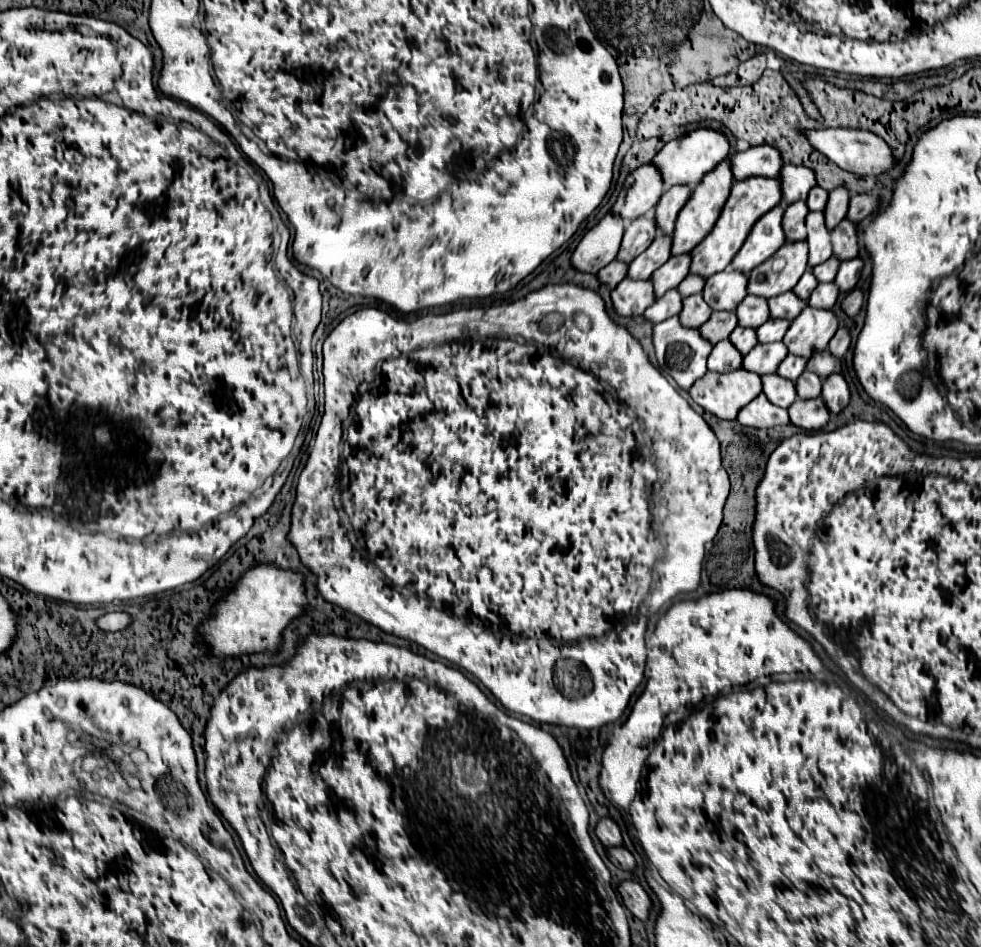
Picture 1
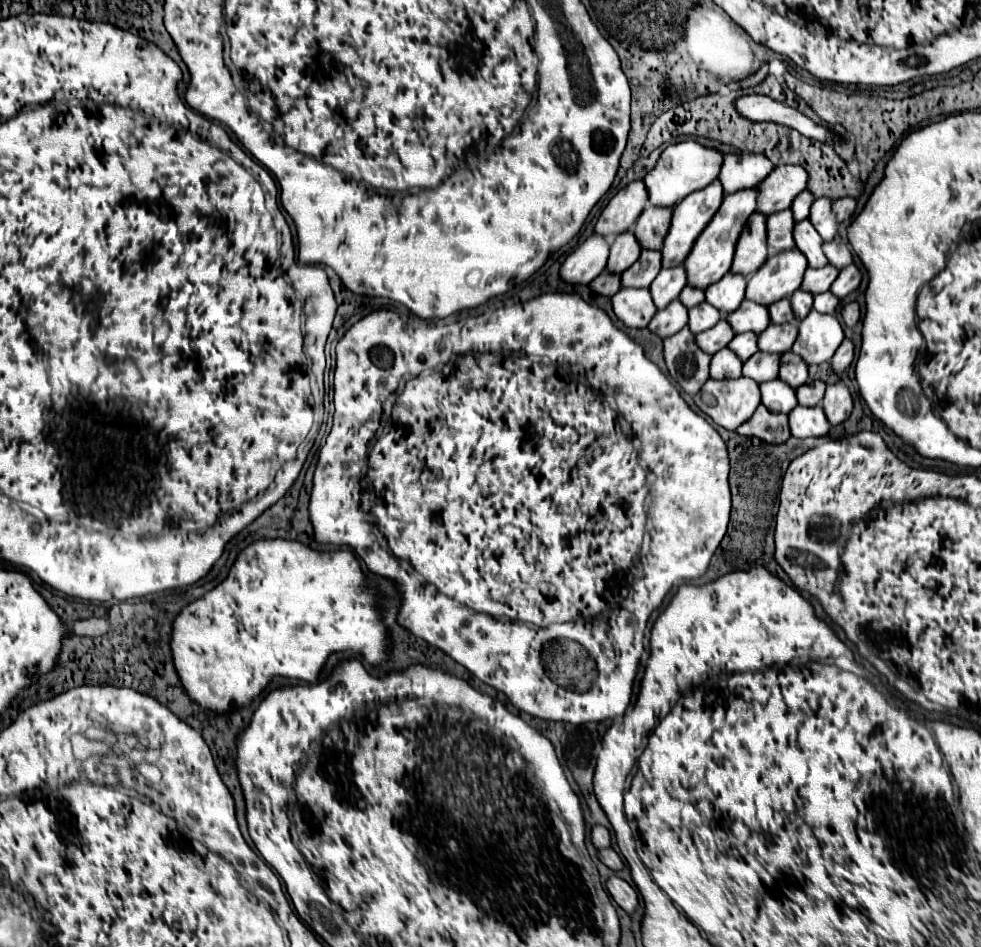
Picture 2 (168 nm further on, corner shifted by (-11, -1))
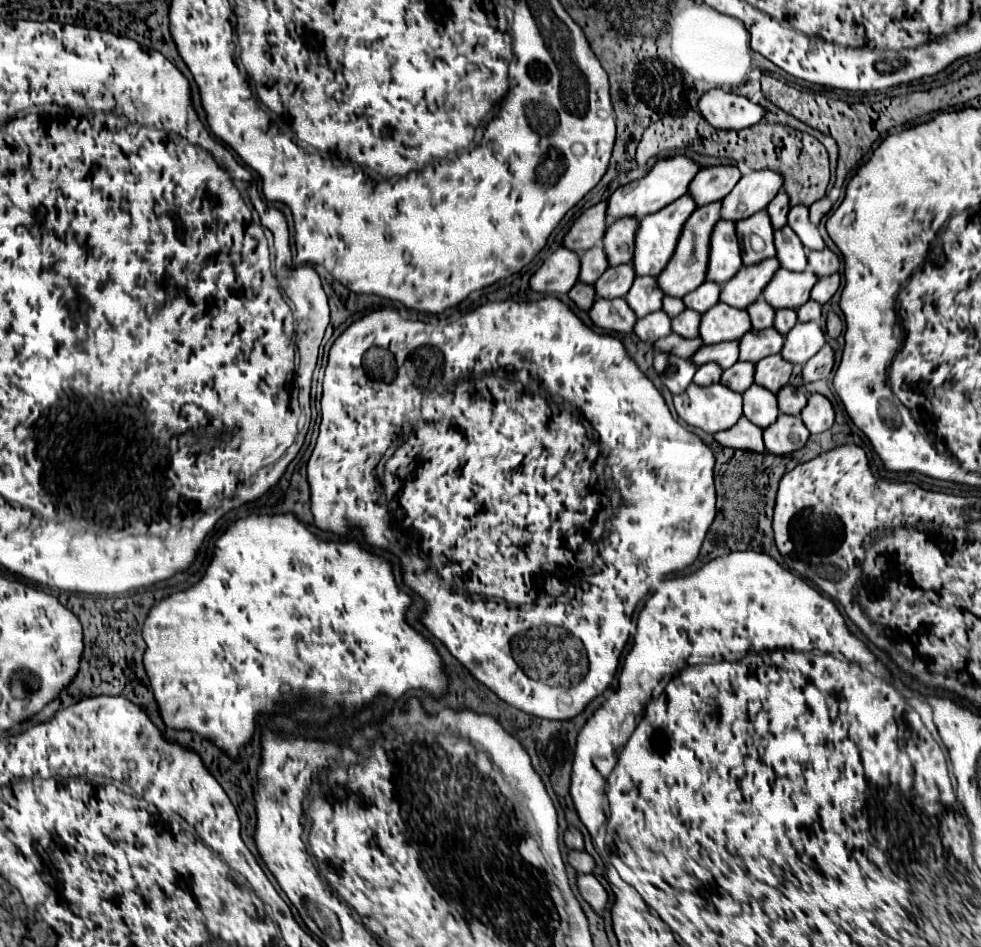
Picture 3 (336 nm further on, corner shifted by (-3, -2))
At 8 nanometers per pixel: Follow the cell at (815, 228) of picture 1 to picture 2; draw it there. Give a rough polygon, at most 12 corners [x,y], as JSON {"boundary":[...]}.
{"boundary":[[796,222],[794,242],[810,268],[828,264],[822,238],[808,222]]}

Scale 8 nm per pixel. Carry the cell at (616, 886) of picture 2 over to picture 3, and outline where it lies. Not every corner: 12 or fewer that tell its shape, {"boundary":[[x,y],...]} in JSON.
{"boundary":[[580,875],[580,895],[604,913],[608,891],[592,875]]}

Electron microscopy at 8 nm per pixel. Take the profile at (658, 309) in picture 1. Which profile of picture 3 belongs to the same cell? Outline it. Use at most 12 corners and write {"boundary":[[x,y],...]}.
{"boundary":[[666,311],[638,319],[634,333],[656,343],[672,333]]}

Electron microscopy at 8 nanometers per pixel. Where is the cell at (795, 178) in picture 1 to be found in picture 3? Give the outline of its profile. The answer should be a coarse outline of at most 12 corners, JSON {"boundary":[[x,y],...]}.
{"boundary":[[776,171],[746,173],[722,199],[722,219],[740,221],[780,193]]}

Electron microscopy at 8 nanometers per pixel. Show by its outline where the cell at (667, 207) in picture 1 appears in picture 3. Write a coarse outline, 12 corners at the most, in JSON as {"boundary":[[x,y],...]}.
{"boundary":[[640,221],[608,225],[604,249],[612,267],[632,261]]}

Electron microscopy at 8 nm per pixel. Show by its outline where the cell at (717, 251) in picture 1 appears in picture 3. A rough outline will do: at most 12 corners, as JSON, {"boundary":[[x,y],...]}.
{"boundary":[[722,203],[690,215],[658,277],[666,295],[684,297],[706,281],[710,237]]}

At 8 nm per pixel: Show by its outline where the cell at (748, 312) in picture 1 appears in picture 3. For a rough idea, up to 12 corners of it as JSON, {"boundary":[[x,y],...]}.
{"boundary":[[718,303],[702,315],[706,345],[742,339],[750,315]]}

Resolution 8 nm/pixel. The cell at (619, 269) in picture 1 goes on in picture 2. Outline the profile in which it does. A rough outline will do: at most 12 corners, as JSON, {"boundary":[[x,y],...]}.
{"boundary":[[604,272],[588,286],[610,298],[620,290],[620,276]]}

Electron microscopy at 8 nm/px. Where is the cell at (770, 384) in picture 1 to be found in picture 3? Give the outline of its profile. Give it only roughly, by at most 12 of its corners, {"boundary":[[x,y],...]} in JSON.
{"boundary":[[756,383],[744,391],[744,415],[758,427],[776,421],[776,395]]}

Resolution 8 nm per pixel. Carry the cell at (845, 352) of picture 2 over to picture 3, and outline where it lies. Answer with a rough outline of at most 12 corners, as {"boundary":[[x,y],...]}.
{"boundary":[[822,347],[802,371],[804,381],[826,379],[834,349]]}

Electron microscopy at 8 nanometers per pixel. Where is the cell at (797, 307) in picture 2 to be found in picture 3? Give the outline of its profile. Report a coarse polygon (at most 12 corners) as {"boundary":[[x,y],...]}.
{"boundary":[[778,309],[774,327],[782,335],[796,325],[794,309]]}

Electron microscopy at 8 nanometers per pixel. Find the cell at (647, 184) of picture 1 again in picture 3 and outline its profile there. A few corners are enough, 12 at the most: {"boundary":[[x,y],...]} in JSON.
{"boundary":[[608,201],[586,209],[564,247],[586,253],[602,243]]}

